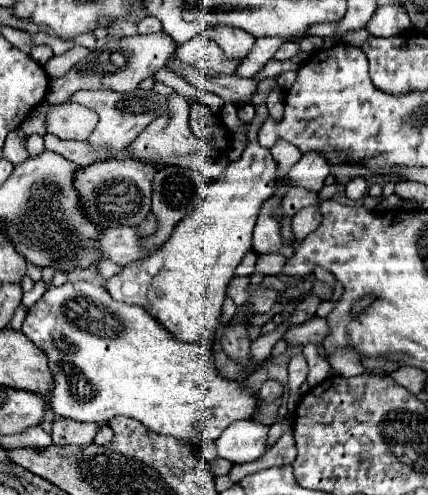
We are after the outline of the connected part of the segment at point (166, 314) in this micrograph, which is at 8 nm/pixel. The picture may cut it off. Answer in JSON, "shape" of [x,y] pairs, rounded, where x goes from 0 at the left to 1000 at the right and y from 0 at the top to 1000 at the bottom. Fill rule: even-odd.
{"shape":[[[582,287],[568,303],[568,315],[554,327],[535,327],[516,364],[502,364],[484,376],[484,396],[474,412],[446,428],[437,440],[418,448],[404,477],[376,497],[371,509],[320,525],[315,533],[292,537],[278,554],[245,566],[245,586],[259,602],[334,618],[353,638],[362,638],[400,675],[409,675],[428,691],[465,687],[484,667],[507,671],[516,667],[516,614],[526,606],[530,574],[540,570],[549,541],[558,537],[563,521],[591,501],[591,461],[600,432],[619,404],[629,404],[643,388],[643,347],[647,331],[633,319],[633,307],[600,287]]]}

